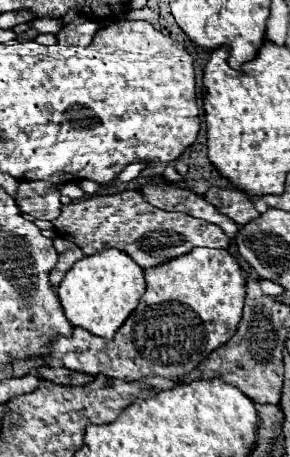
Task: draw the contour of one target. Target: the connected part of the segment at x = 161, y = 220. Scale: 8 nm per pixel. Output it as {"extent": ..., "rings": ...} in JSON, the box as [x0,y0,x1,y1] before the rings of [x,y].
{"extent":[52,190,230,268],"rings":[[[124,190],[118,194],[96,194],[62,206],[60,216],[52,222],[60,236],[76,240],[86,256],[92,256],[104,248],[116,248],[126,252],[140,268],[152,268],[172,258],[188,254],[196,246],[228,248],[230,238],[218,224],[182,214],[154,208],[144,200],[138,190]]]}

